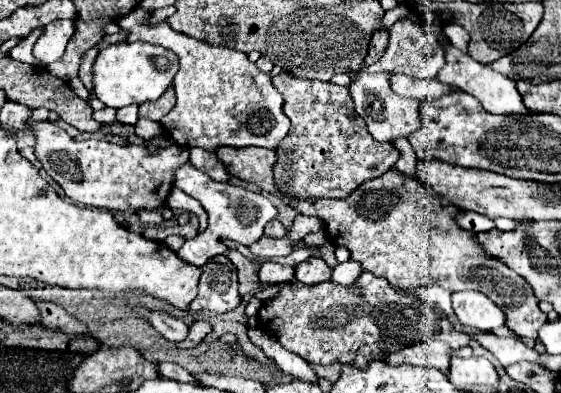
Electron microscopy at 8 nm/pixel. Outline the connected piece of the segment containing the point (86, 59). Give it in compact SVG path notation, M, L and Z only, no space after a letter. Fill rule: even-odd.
M94 48L94 50L90 50L90 52L86 52L86 54L82 56L80 70L78 70L78 78L82 80L82 84L84 84L90 92L93 90L92 62L94 62L96 54L98 54L98 50L96 50L96 48Z

